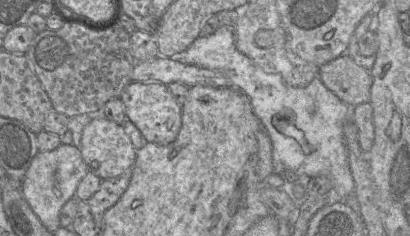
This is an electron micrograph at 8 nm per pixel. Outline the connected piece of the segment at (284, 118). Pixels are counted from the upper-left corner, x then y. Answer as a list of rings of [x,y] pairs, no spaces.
[[[220,25],[209,36],[198,36],[185,51],[170,58],[184,64],[196,65],[222,73],[233,84],[232,87],[237,87],[248,96],[253,113],[258,118],[260,124],[266,129],[271,140],[272,162],[280,161],[290,169],[306,174],[309,177],[328,177],[340,200],[348,204],[354,204],[354,181],[349,168],[343,134],[343,125],[349,119],[354,106],[347,105],[327,89],[318,75],[310,84],[303,88],[292,87],[286,84],[279,74],[265,72],[251,59],[240,53],[235,45],[233,28],[224,25]]]

